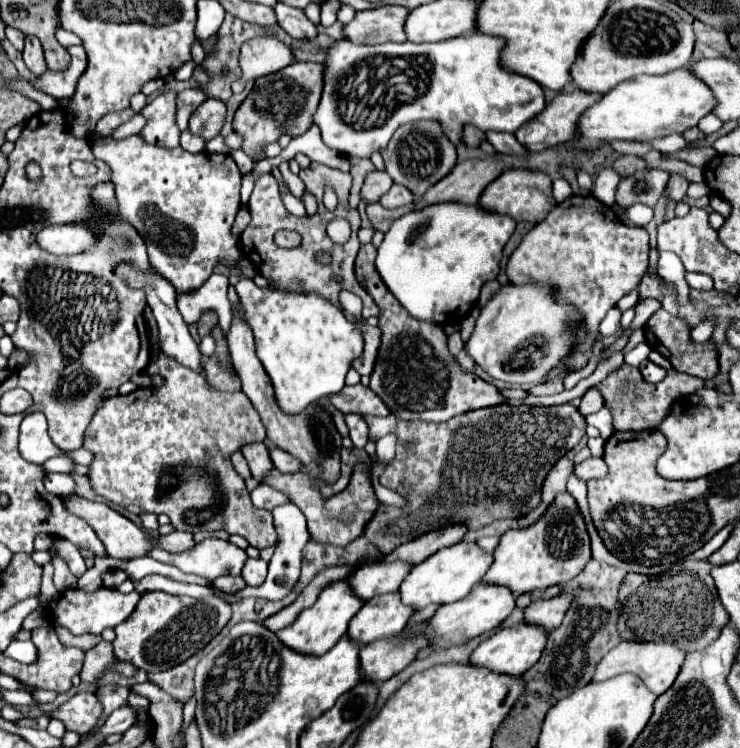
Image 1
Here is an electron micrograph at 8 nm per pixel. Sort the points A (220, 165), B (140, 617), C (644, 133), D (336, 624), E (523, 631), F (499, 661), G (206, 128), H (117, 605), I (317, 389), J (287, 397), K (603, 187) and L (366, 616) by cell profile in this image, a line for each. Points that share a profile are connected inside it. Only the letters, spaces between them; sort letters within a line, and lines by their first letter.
A
B
C
D
E F
G
H
I J
K
L

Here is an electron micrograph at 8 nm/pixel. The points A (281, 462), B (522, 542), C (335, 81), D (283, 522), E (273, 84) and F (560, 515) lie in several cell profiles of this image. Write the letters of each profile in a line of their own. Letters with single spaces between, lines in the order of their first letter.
A
B F
C
D
E

